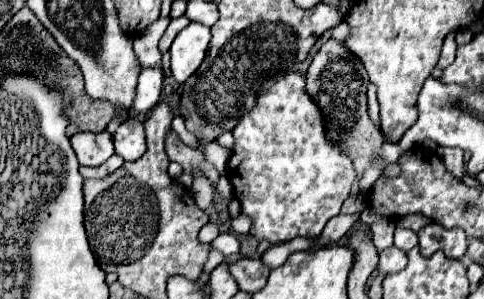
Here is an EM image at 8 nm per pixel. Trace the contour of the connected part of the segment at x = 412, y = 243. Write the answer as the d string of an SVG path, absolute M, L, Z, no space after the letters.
M397 226L397 230L395 230L395 246L409 252L411 248L417 246L417 234L413 230Z

